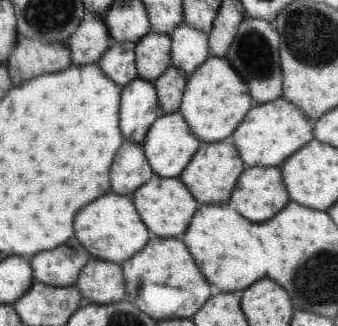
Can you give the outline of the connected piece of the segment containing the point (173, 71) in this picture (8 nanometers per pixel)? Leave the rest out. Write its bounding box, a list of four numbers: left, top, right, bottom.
[152,65,187,115]

